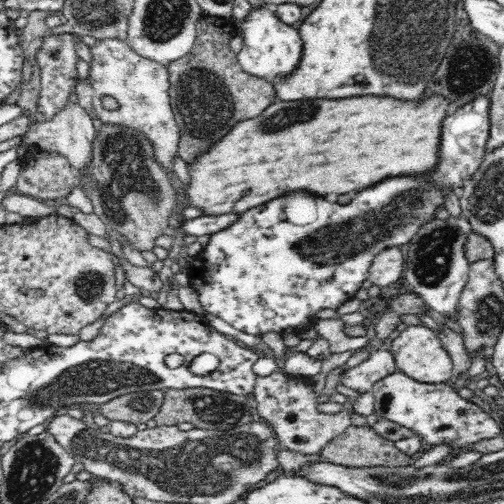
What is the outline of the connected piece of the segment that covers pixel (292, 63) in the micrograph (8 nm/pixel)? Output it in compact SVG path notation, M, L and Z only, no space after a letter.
M262 1L258 7L250 8L243 19L231 18L230 21L242 36L243 47L237 57L244 71L271 82L277 74L285 75L298 64L302 52L302 39L292 25L278 18L275 5Z

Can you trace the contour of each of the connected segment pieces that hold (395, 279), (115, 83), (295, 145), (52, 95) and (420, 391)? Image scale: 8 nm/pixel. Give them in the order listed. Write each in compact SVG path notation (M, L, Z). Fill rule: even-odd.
M393 247L382 250L373 259L373 264L369 267L369 279L374 286L397 285L402 278L406 253L404 249Z
M106 37L96 39L90 47L91 59L87 80L93 88L93 106L102 121L130 125L146 133L152 141L156 159L167 171L172 171L170 160L176 154L179 128L173 117L173 106L170 102L169 74L167 68L160 62L144 58L128 46L126 40ZM102 98L114 98L118 108L108 110L102 103Z
M322 98L322 100L270 103L256 118L235 122L226 136L216 140L210 148L206 148L206 152L198 154L192 162L188 162L188 176L190 178L188 178L187 184L183 184L182 192L184 192L188 207L196 208L200 211L201 216L214 217L230 214L240 216L247 212L248 208L260 206L260 204L268 202L270 198L282 196L290 190L308 190L308 192L314 192L314 194L320 194L320 196L326 196L326 194L332 194L332 192L344 194L344 192L350 192L350 190L356 190L356 188L366 188L370 184L376 184L378 180L388 178L386 174L410 174L410 172L420 174L424 170L430 170L430 166L437 163L436 146L438 146L438 134L440 134L440 120L444 116L446 116L446 102L440 100L440 98L424 100L422 104L418 104L418 108L416 108L416 102L394 102L394 100L388 100L388 98L346 98L346 100L328 100L328 102Z
M63 33L61 39L56 36L46 36L36 56L41 76L38 109L44 119L54 116L69 101L70 90L79 80L74 67L74 58L78 57L73 46L75 37L70 33Z
M394 371L372 385L375 396L375 414L415 430L418 436L436 446L444 442L455 442L452 449L498 435L498 423L486 415L487 406L476 399L464 399L452 387L444 383L420 382L402 371Z

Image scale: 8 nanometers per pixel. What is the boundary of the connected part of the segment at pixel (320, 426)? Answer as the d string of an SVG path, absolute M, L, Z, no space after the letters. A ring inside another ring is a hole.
M275 370L268 376L257 376L252 392L254 401L258 402L257 414L274 427L283 448L308 454L318 453L324 443L351 425L351 419L345 412L325 414L316 411L322 394L314 393L311 385L308 377L286 376Z

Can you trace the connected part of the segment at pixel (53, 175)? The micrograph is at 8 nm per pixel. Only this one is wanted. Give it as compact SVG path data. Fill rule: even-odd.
M28 145L13 186L16 195L38 200L67 198L77 186L76 170L56 151Z

